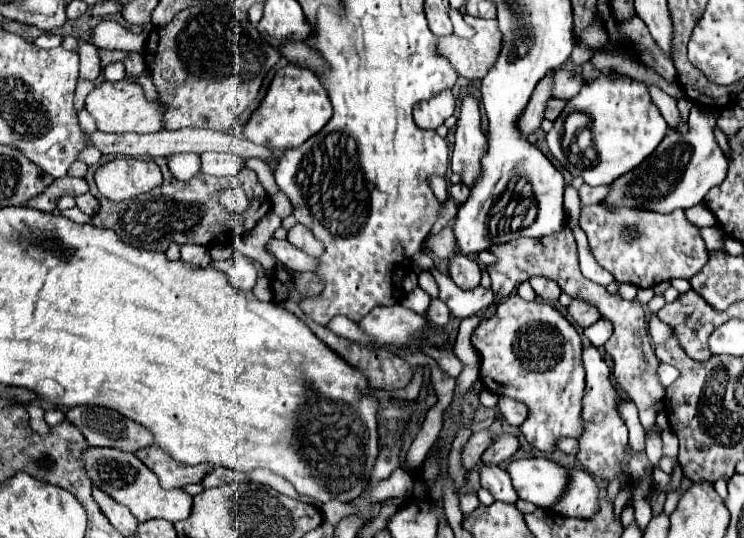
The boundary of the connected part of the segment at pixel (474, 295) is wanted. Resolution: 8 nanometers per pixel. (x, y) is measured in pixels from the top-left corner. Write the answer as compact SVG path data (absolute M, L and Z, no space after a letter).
M433 268L431 273L438 281L440 299L448 305L450 313L458 319L476 315L478 311L486 309L496 301L496 295L492 289L484 289L482 285L478 285L472 291L462 291L446 273L440 273L436 268Z

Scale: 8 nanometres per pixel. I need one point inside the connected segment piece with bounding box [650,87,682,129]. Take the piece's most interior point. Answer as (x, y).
(667, 105)

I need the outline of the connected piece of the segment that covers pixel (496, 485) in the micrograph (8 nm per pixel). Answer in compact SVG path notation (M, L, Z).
M480 465L480 479L482 479L482 487L488 489L496 501L502 501L502 503L518 501L518 495L508 471L496 465Z

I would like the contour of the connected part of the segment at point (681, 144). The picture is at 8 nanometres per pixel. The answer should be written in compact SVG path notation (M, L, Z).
M694 105L688 117L688 133L680 135L668 131L658 149L644 159L636 169L624 173L610 183L610 193L602 201L608 209L630 207L630 209L648 209L656 213L672 213L674 209L688 209L706 197L706 193L724 181L728 159L714 139L714 125L718 113L712 107Z

